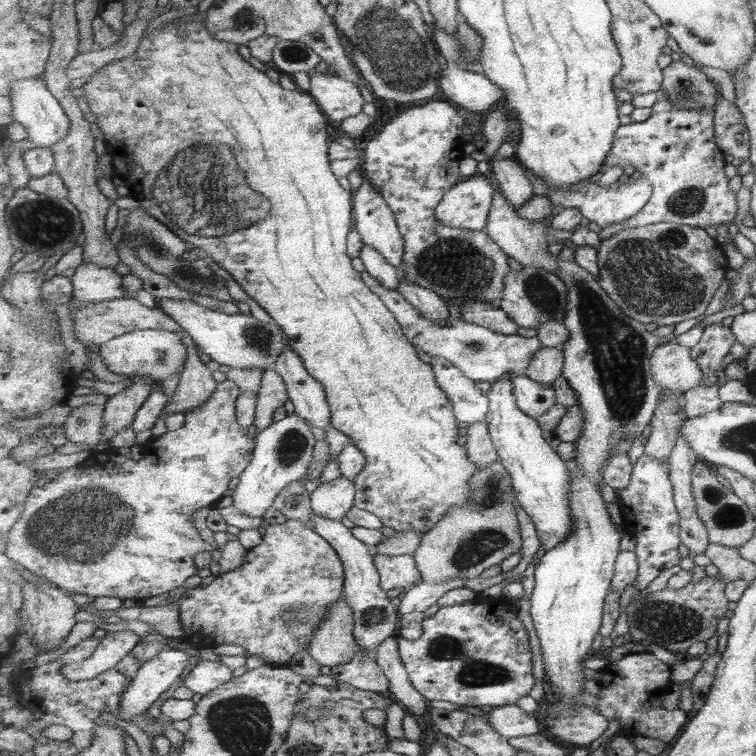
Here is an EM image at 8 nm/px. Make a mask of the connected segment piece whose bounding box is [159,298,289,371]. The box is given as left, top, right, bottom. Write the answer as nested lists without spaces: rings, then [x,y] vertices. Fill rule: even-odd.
[[[164,298],[159,301],[162,309],[180,322],[182,328],[193,337],[201,351],[219,364],[229,365],[231,368],[264,371],[273,368],[279,355],[289,345],[284,330],[273,320],[265,323],[252,315],[225,314],[203,306],[193,299]]]

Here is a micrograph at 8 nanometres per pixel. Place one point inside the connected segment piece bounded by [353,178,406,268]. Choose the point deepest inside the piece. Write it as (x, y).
(375, 221)

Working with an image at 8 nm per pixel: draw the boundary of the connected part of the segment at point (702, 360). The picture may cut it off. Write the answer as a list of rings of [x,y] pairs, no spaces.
[[[709,321],[700,343],[692,348],[693,358],[702,366],[704,372],[702,384],[705,386],[719,384],[715,376],[717,372],[725,369],[721,364],[721,358],[725,358],[731,352],[735,340],[736,334],[733,334],[731,326],[723,327],[721,322]]]

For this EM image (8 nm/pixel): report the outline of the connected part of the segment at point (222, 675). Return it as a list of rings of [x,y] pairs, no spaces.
[[[199,660],[199,662],[188,672],[183,680],[183,685],[197,694],[205,695],[231,681],[233,669],[225,663],[213,662],[211,660]]]

